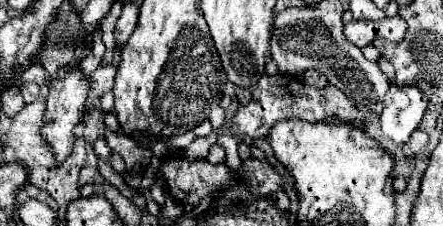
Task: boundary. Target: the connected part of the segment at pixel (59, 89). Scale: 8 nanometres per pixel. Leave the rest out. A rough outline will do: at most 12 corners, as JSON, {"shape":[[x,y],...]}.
{"shape":[[81,67],[49,83],[41,135],[55,163],[71,155],[89,79]]}

